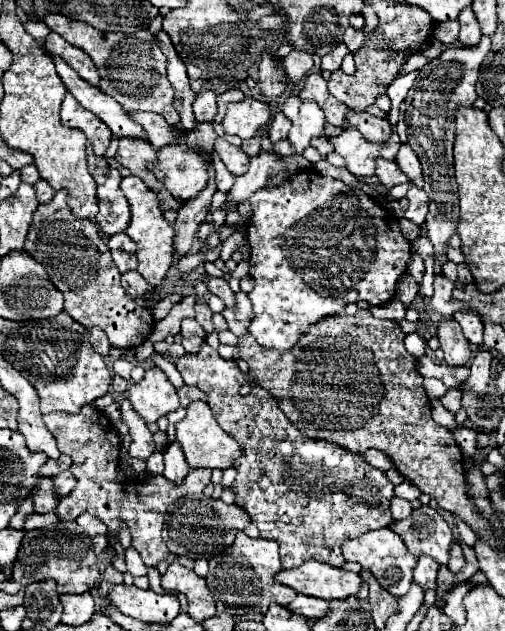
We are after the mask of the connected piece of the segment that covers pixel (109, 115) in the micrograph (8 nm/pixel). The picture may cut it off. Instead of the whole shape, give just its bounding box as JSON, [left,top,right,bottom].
[47,52,147,140]

